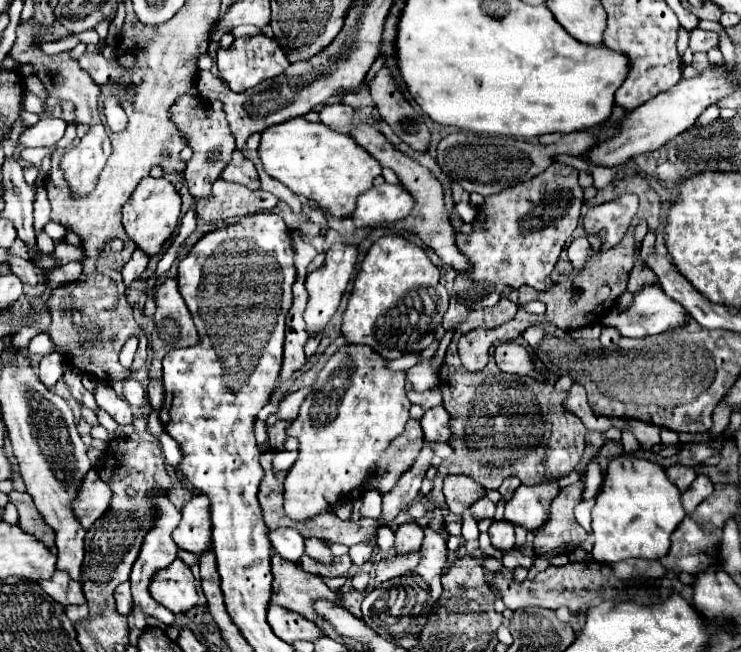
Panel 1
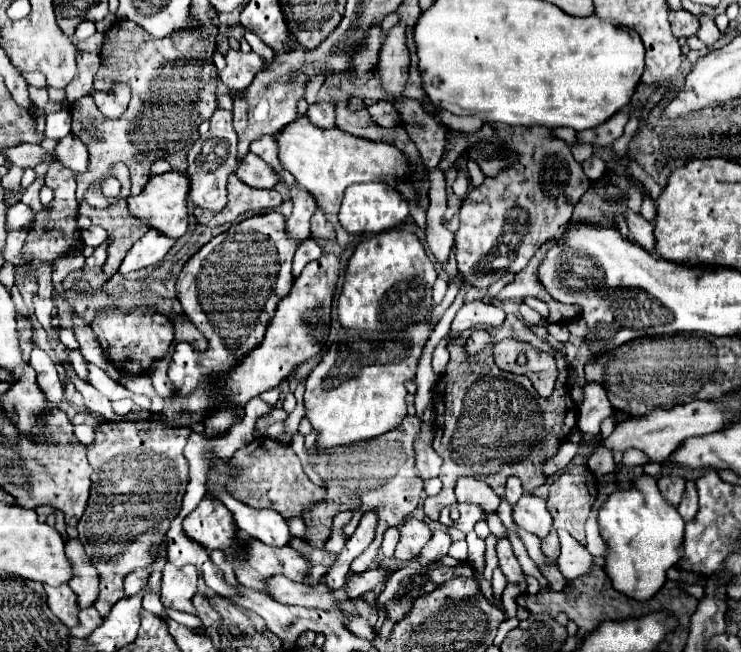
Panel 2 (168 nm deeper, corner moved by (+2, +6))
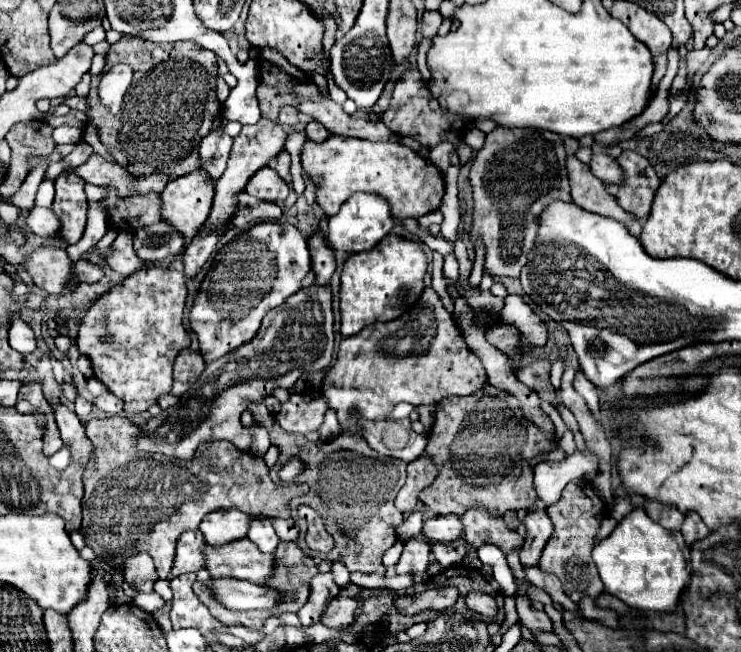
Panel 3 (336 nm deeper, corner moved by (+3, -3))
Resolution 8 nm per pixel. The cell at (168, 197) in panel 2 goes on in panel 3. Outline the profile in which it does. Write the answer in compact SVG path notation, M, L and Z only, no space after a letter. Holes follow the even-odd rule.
M196 169L170 181L160 197L164 201L164 221L172 221L172 225L190 241L210 215L214 181L204 169Z

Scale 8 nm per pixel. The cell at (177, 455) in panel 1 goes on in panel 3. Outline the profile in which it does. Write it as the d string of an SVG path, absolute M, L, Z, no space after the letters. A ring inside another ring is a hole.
M256 517L252 521L250 531L248 531L248 539L254 541L262 553L274 553L278 541L280 541L276 537L276 531L272 529L270 519L266 519L266 517Z

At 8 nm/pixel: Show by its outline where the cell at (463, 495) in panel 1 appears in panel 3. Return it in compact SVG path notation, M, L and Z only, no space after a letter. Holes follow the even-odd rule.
M468 509L468 513L464 513L462 517L462 539L470 545L470 547L480 547L482 543L492 543L496 545L504 555L508 555L510 551L516 551L522 547L522 539L516 531L510 531L502 517L494 517L490 513L486 513L484 509Z

